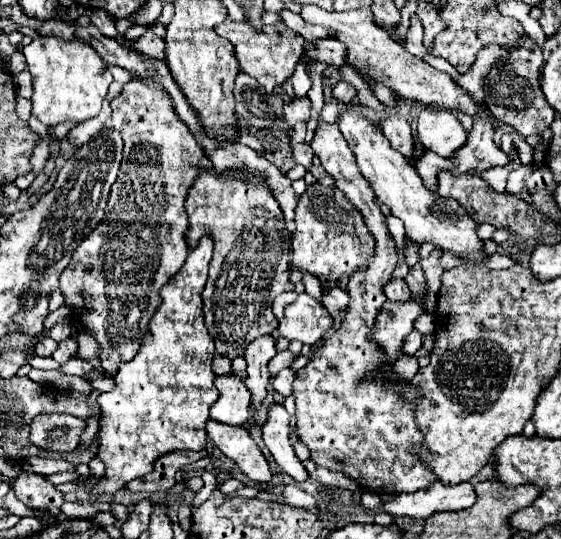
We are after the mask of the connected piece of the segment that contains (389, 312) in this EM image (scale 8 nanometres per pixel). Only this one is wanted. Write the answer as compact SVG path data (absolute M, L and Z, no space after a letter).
M387 300L377 316L377 328L373 330L373 340L389 352L391 360L395 362L403 352L401 344L403 338L413 330L415 320L423 314L423 306L417 300L407 302L391 302Z

